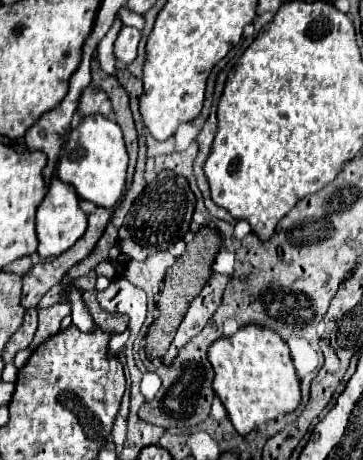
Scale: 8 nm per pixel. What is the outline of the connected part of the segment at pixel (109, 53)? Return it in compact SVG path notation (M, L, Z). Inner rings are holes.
M117 18L115 20L115 24L113 24L113 28L107 32L107 36L101 40L98 46L98 59L100 68L103 72L107 74L115 74L115 56L113 56L113 42L115 42L115 38L117 38L117 32L121 30L121 20Z

